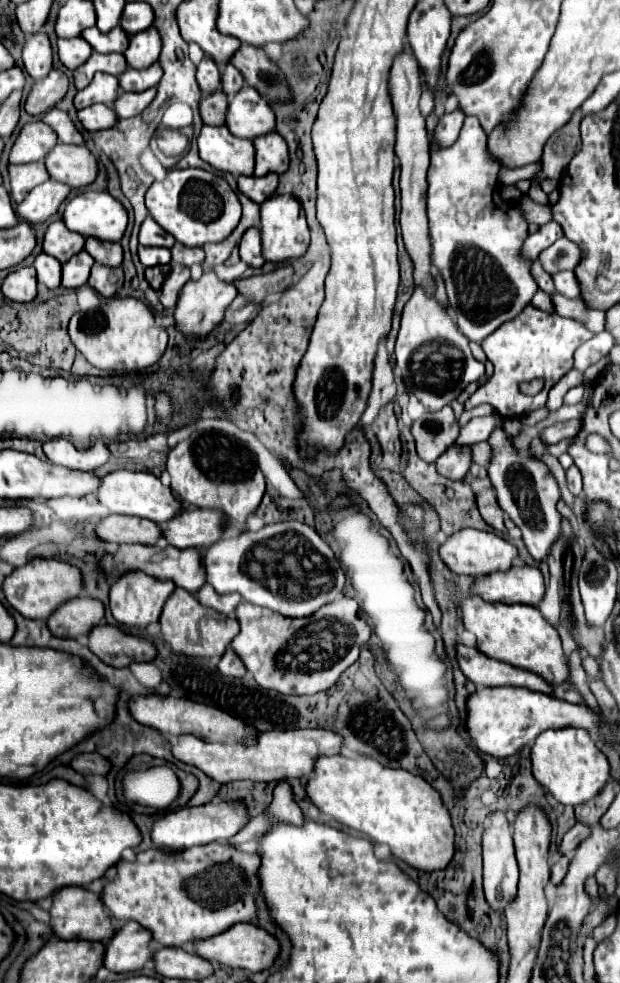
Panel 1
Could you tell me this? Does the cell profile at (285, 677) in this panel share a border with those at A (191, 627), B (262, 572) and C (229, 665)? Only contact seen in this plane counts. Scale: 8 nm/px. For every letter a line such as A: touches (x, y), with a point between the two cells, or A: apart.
A: touches (238, 629)
B: touches (288, 616)
C: touches (239, 658)

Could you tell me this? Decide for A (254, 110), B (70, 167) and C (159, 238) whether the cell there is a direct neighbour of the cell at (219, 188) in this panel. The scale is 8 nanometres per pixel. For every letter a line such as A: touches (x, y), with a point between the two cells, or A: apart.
A: apart
B: apart
C: touches (162, 228)

